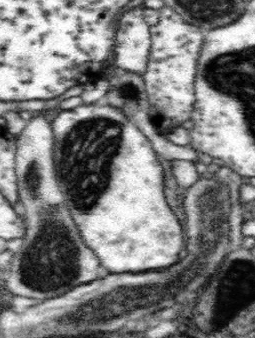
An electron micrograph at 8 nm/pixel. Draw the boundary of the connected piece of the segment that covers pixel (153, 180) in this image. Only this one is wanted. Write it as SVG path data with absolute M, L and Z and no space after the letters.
M104 100L98 103L81 103L73 110L61 111L55 119L49 118L53 133L55 133L55 149L53 149L53 157L55 157L55 169L57 169L57 177L59 177L59 188L65 195L65 202L69 206L69 211L73 220L79 225L79 231L87 243L87 247L97 254L100 263L103 263L111 274L117 274L119 271L139 271L145 273L147 270L164 269L164 267L172 266L179 261L179 252L184 249L183 229L179 225L179 221L175 213L171 210L169 203L165 200L165 171L159 157L151 145L151 140L143 134L143 132L125 115L125 112L119 107L107 104Z

